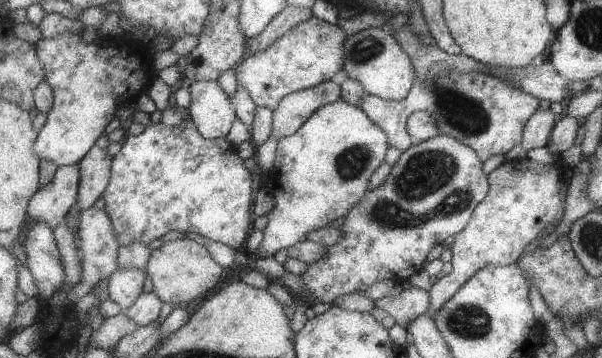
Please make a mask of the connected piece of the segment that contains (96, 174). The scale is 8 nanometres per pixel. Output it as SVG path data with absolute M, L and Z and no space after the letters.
M101 135L101 143L97 143L97 146L93 146L89 153L78 164L81 168L81 181L80 181L80 193L78 198L78 205L81 211L89 209L95 203L95 199L99 195L104 193L107 189L105 185L108 185L107 179L111 179L111 157L107 155L107 139L105 135Z

